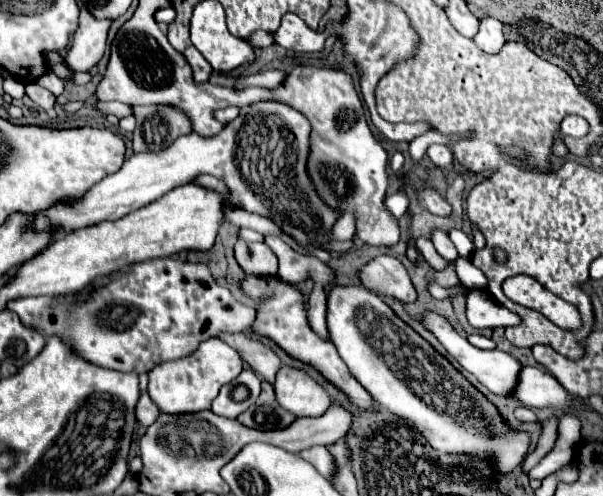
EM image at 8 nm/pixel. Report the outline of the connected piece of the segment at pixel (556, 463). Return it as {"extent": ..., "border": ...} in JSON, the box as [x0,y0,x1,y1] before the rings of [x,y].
{"extent":[529,413,581,479],"border":[[[565,413],[563,419],[559,421],[557,429],[557,441],[555,447],[529,471],[529,479],[545,479],[549,473],[557,471],[563,463],[567,463],[577,449],[581,435],[579,435],[579,419],[575,413]]]}

